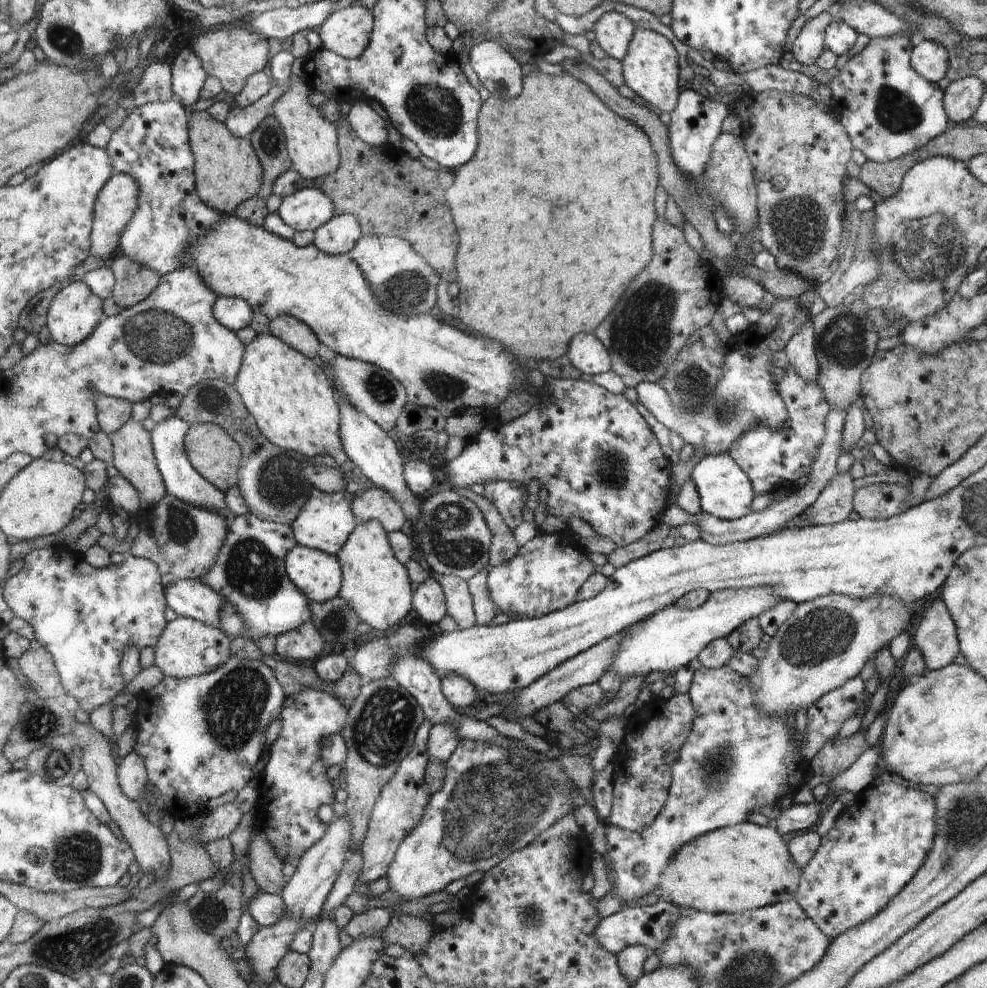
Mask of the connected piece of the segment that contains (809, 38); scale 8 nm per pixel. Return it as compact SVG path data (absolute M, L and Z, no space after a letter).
M825 11L815 18L810 18L800 30L800 34L794 40L794 58L800 65L812 65L824 52L825 32L829 25L834 22L833 11Z

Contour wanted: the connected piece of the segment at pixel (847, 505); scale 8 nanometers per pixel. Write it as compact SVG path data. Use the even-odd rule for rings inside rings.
M837 472L812 506L798 516L807 525L830 525L847 520L854 511L854 480L850 472Z

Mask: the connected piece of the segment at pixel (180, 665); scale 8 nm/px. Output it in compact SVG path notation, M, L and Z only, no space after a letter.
M178 617L168 624L156 647L157 666L166 677L190 679L214 673L233 657L234 642L223 629L191 617Z

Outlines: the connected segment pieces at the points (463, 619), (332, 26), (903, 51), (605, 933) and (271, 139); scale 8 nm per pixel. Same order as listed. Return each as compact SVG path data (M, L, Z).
M440 575L436 580L445 592L445 605L449 608L449 616L456 621L459 630L475 626L474 606L467 582L450 575Z
M362 4L340 8L321 25L319 36L323 48L344 59L356 59L369 47L372 12Z
M904 34L872 38L866 48L850 57L830 82L832 105L840 106L838 120L868 161L889 163L932 142L948 128L942 90L910 66L910 40Z
M659 899L654 906L636 906L635 904L625 906L620 912L601 919L593 933L602 948L614 955L636 944L644 946L649 953L656 953L656 950L660 950L664 942L668 940L670 936L668 932L672 930L676 920L678 920L678 907Z
M272 114L260 120L260 126L251 133L248 140L253 148L258 148L258 156L262 156L262 164L266 164L266 184L262 184L260 199L268 199L273 194L273 185L287 171L293 162L289 158L288 138L281 122Z

